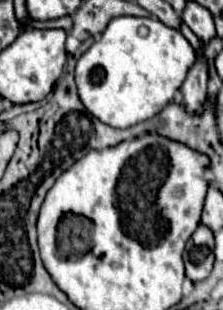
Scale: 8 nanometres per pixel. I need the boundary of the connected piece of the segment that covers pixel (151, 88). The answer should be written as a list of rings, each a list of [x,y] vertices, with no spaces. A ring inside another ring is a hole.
[[[120,16],[112,18],[112,22],[102,32],[100,40],[96,40],[78,60],[76,64],[76,86],[78,96],[86,110],[114,128],[128,128],[142,120],[156,116],[182,86],[190,66],[194,64],[194,48],[182,36],[180,30],[164,26],[158,18],[136,18],[136,16]]]

